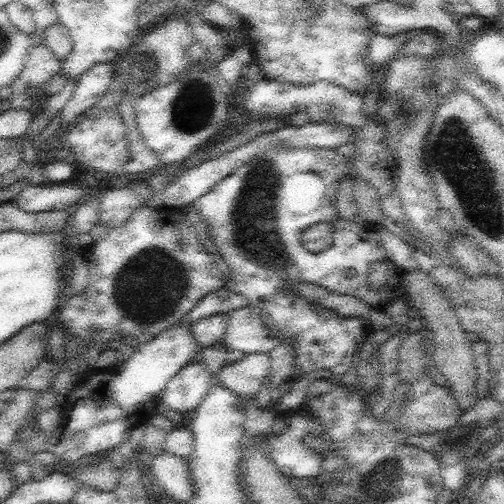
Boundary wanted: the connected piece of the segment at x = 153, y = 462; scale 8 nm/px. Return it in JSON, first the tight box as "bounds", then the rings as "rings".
{"bounds":[149,448,196,502],"rings":[[[164,448],[162,454],[149,459],[149,468],[156,484],[176,501],[190,502],[194,498],[196,490],[187,459]]]}

